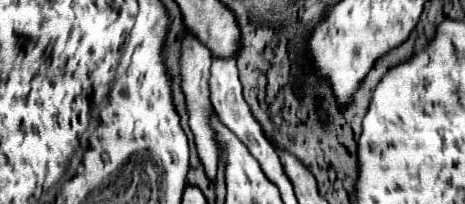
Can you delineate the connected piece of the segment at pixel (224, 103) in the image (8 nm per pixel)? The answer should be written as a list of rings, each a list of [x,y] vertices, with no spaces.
[[[212,57],[212,67],[210,67],[210,101],[214,105],[214,113],[216,117],[248,147],[250,155],[254,155],[254,159],[258,159],[258,163],[280,163],[276,149],[272,147],[272,143],[264,137],[264,131],[260,127],[260,123],[254,119],[248,103],[242,97],[242,83],[238,79],[238,69],[234,59],[222,59],[222,57]]]

